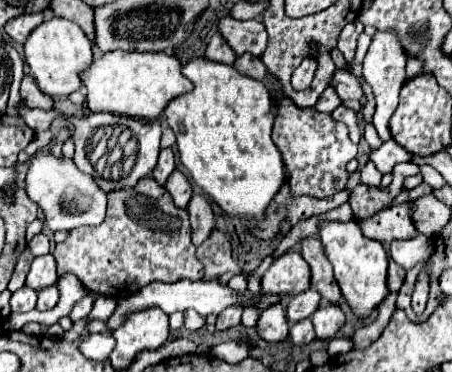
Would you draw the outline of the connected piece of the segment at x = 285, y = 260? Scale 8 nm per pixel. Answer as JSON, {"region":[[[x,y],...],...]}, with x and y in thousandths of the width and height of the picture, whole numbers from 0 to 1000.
{"region":[[[664,677],[624,683],[580,742],[580,780],[588,790],[655,796],[677,774],[686,774],[686,715]]]}

